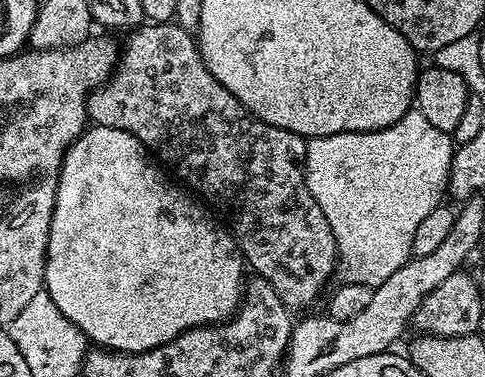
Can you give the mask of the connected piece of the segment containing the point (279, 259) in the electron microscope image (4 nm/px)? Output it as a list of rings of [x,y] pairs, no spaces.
[[[146,23],[127,37],[130,38],[126,45],[124,41],[114,72],[86,101],[87,118],[94,125],[131,133],[183,186],[193,190],[203,202],[211,201],[223,213],[221,216],[234,234],[245,264],[272,283],[272,291],[280,295],[287,309],[297,311],[312,304],[330,276],[335,276],[338,248],[332,227],[328,227],[328,219],[320,211],[320,203],[312,199],[312,191],[306,186],[307,138],[272,127],[248,112],[240,99],[208,71],[195,34],[184,31],[177,23]]]

